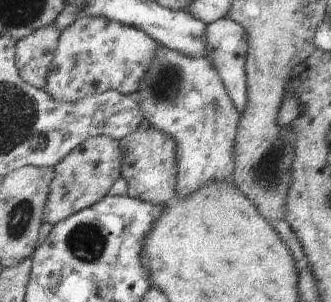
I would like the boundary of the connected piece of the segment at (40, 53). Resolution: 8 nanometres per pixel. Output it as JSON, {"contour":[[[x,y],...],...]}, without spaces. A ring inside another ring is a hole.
{"contour":[[[54,23],[37,29],[31,36],[17,41],[17,65],[20,75],[30,85],[43,89],[59,49],[61,29]]]}

